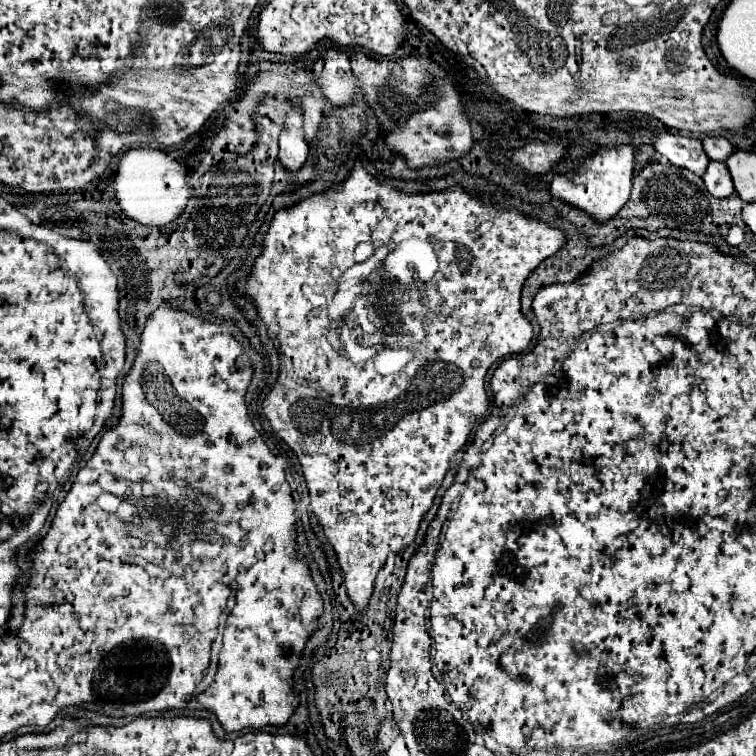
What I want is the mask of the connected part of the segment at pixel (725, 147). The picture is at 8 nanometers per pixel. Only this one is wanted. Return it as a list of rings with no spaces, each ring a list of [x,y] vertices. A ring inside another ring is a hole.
[[[706,136],[706,138],[702,138],[702,144],[704,144],[704,150],[710,160],[726,160],[728,154],[734,150],[730,140],[726,140],[722,136]]]

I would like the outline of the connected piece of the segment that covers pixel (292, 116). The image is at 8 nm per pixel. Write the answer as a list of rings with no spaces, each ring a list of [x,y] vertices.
[[[292,106],[292,110],[286,114],[284,128],[280,132],[280,154],[278,160],[288,170],[298,170],[308,156],[308,144],[304,138],[304,118],[302,108]]]

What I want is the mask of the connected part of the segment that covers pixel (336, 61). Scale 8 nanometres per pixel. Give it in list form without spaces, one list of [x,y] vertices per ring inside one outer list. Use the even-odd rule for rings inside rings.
[[[336,46],[326,48],[324,76],[320,80],[318,86],[322,88],[322,94],[334,106],[346,106],[358,94],[358,80],[350,68],[350,56]]]

